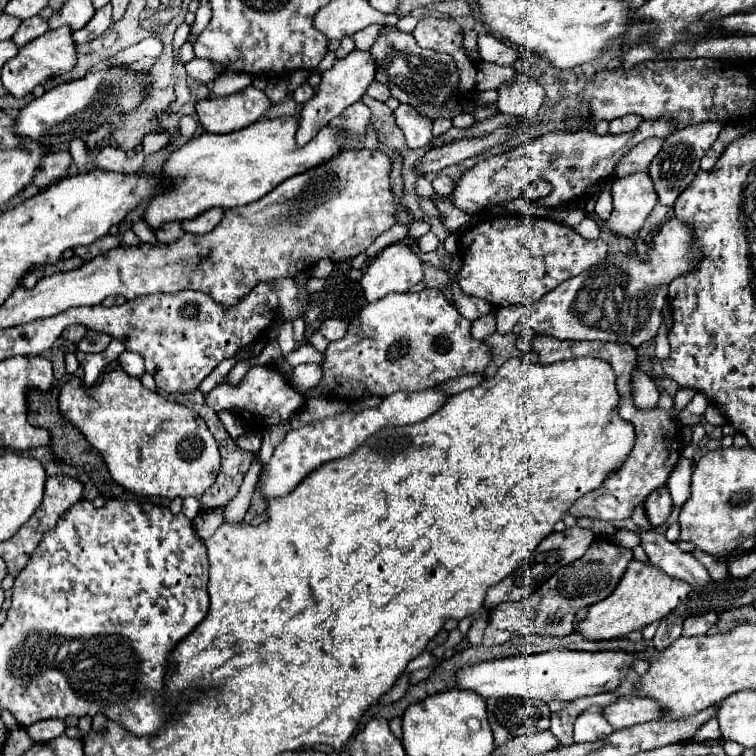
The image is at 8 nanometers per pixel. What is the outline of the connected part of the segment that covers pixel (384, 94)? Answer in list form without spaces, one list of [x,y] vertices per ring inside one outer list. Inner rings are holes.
[[[374,81],[370,87],[368,87],[368,91],[366,91],[370,97],[374,97],[374,99],[378,99],[378,101],[386,101],[388,97],[390,97],[390,89],[386,87],[386,85],[382,85],[382,83],[378,83],[378,81]]]

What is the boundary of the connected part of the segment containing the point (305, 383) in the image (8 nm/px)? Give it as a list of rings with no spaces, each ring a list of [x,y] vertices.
[[[308,363],[308,365],[298,365],[292,371],[290,383],[302,393],[302,391],[308,391],[308,389],[316,387],[320,383],[320,379],[322,379],[322,367],[314,365],[314,363]]]

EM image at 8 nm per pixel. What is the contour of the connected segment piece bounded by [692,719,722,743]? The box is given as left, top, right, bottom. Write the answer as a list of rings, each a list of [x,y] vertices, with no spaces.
[[[710,719],[710,723],[706,723],[706,727],[702,727],[692,741],[696,743],[702,743],[702,741],[718,741],[720,739],[720,727],[718,727],[718,721],[716,719]]]

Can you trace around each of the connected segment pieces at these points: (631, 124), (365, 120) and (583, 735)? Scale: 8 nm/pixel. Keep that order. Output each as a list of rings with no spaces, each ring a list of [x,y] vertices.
[[[624,115],[624,117],[618,117],[614,121],[610,121],[610,133],[614,135],[620,135],[620,133],[628,133],[628,131],[634,131],[638,125],[642,123],[642,119],[638,115]]]
[[[356,101],[340,117],[332,119],[330,127],[344,129],[348,135],[348,141],[344,141],[346,147],[358,149],[358,147],[362,147],[362,139],[366,135],[368,123],[370,123],[370,109],[362,101]]]
[[[596,705],[582,711],[574,723],[576,743],[590,743],[596,739],[604,739],[606,735],[610,735],[610,731],[614,731],[614,727],[604,717],[602,707],[596,707]]]

